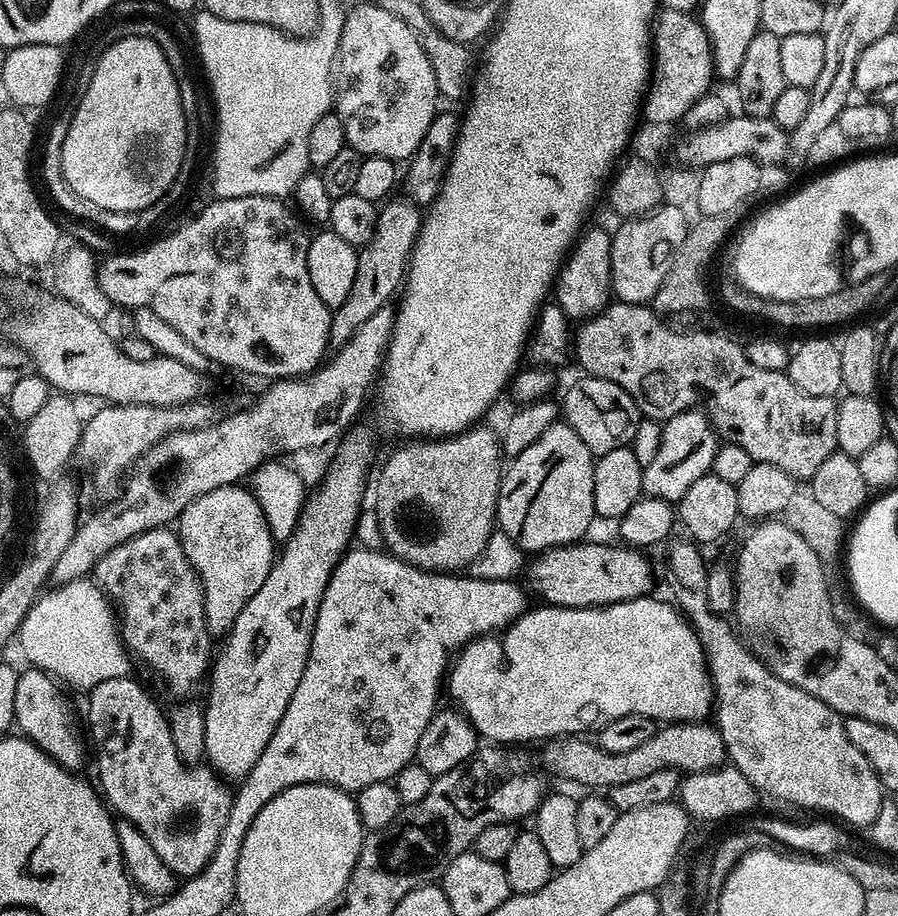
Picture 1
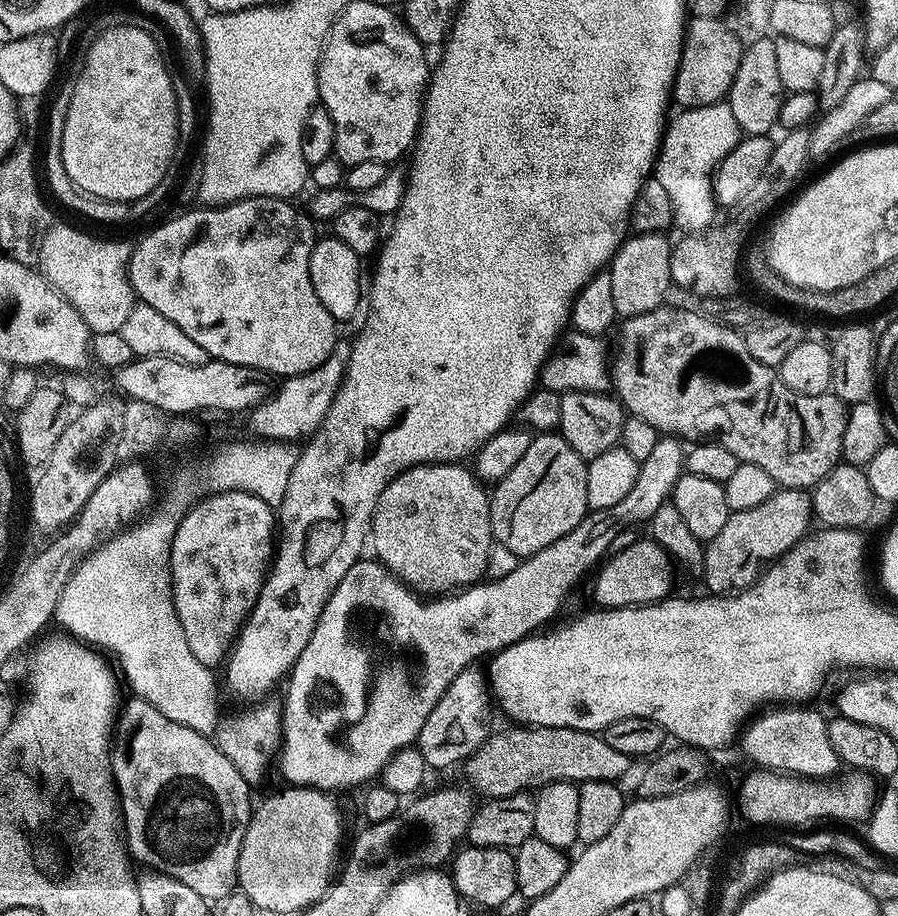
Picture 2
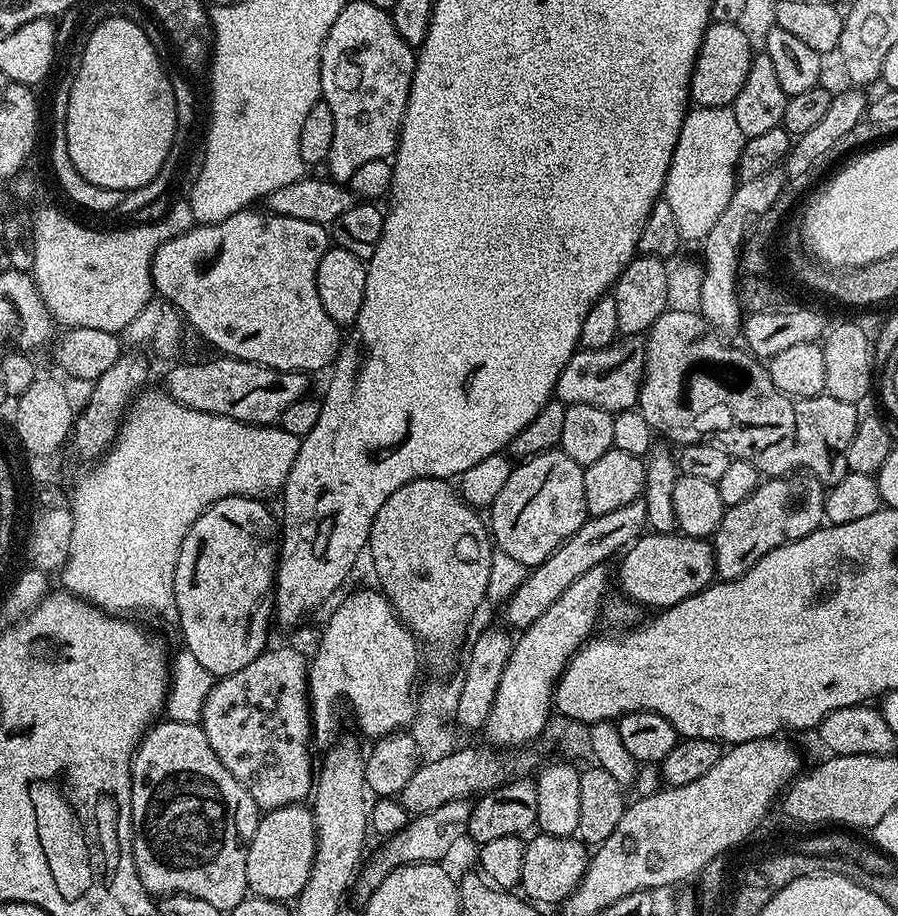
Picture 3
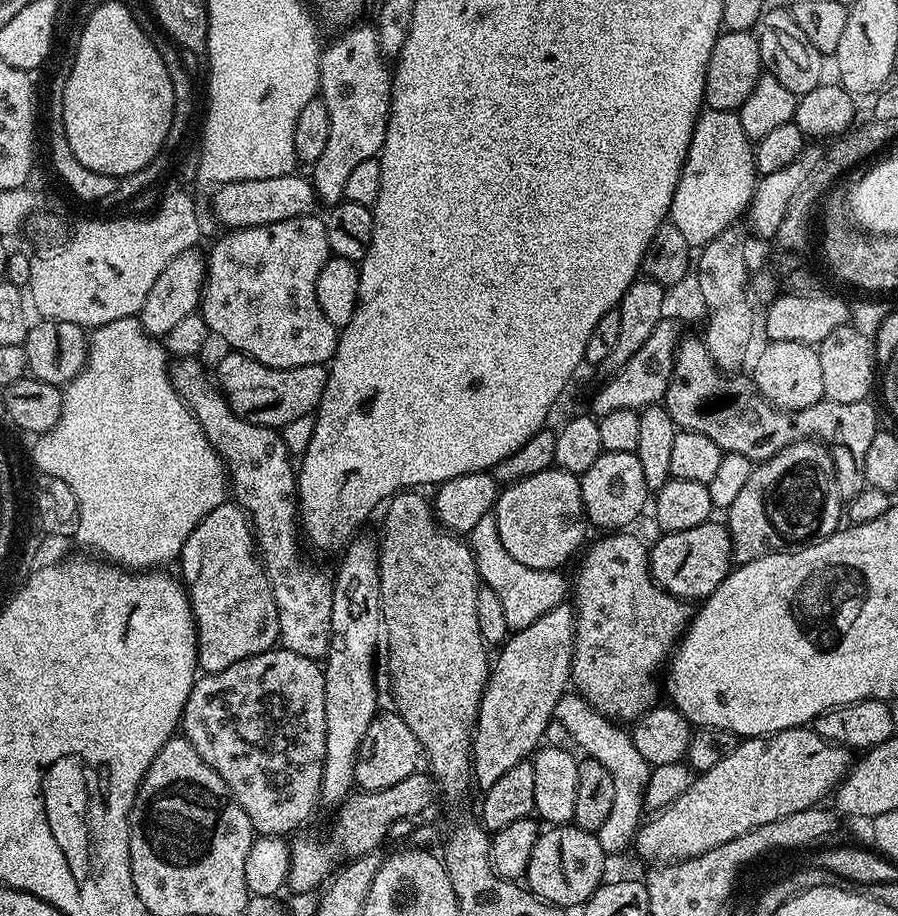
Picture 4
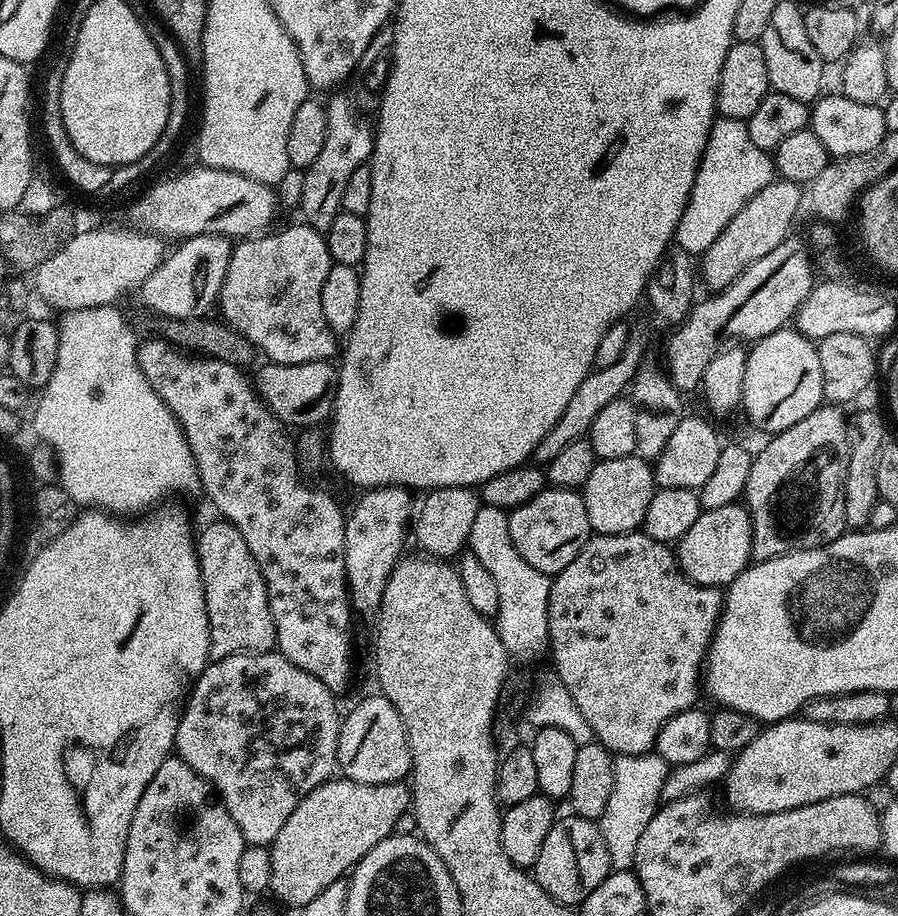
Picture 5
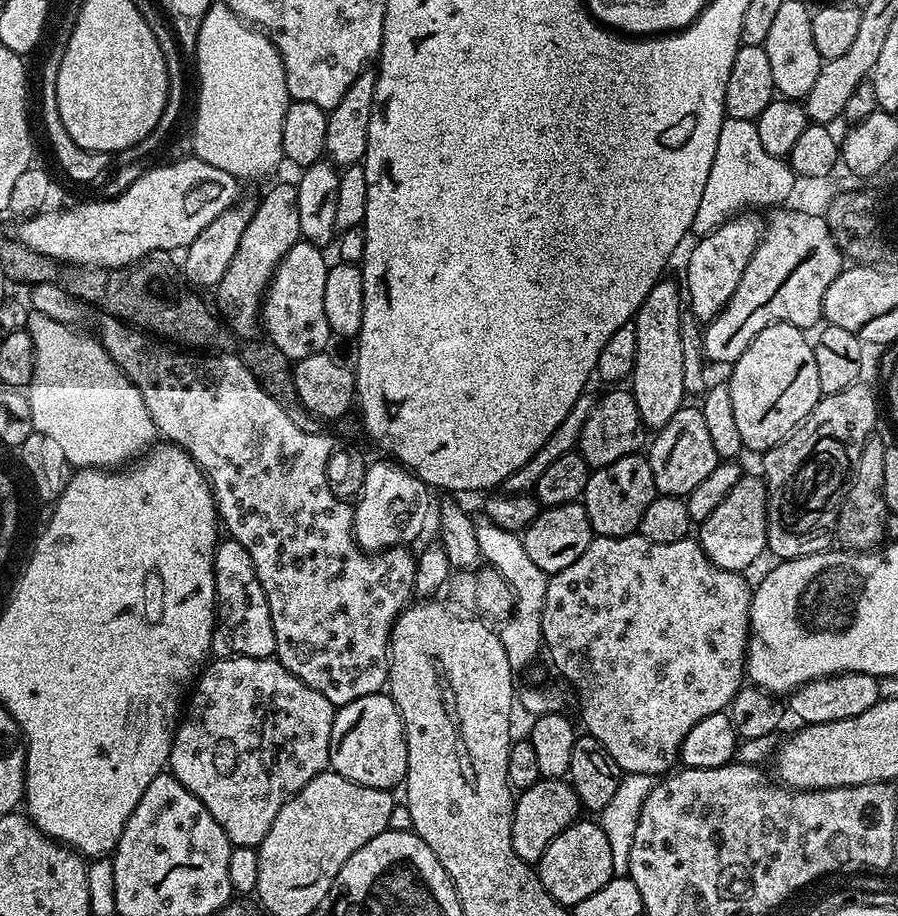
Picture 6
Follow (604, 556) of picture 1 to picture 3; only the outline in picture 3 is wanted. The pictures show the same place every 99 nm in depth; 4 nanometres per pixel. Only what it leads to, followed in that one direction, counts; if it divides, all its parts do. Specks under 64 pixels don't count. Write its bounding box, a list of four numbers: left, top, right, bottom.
[620,532,716,610]

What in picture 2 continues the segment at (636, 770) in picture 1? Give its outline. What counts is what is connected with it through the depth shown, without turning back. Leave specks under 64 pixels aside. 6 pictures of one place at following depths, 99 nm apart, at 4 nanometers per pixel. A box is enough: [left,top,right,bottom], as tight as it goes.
[462,726,634,800]

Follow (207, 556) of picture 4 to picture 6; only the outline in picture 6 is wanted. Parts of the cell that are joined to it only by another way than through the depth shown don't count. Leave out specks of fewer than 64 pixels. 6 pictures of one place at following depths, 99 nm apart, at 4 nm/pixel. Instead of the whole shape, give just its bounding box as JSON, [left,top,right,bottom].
[211,538,276,658]

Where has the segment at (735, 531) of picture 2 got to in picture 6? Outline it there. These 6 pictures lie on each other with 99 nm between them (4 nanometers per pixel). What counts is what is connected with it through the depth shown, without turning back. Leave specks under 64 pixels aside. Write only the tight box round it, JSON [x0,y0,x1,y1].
[762,382,876,561]

